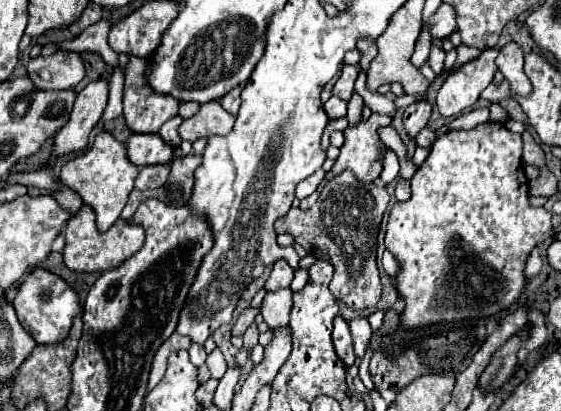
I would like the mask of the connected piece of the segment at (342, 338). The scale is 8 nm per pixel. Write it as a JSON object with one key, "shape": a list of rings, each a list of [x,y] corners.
{"shape":[[[337,315],[335,317],[335,327],[333,327],[333,345],[335,345],[335,351],[339,355],[339,359],[351,367],[355,363],[355,351],[353,351],[353,339],[351,339],[351,333],[349,333],[349,325],[347,321]]]}

